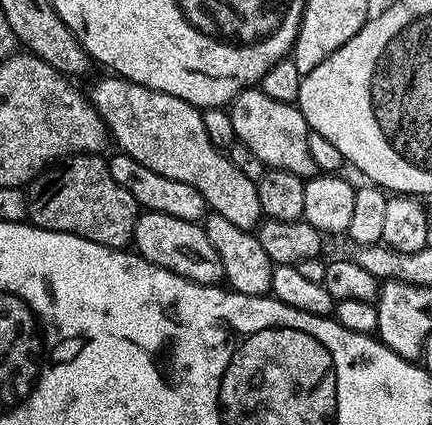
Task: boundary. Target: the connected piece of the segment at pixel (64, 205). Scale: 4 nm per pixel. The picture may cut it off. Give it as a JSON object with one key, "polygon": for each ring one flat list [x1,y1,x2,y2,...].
{"polygon":[[100,154,78,155,72,161,66,162,65,167,57,175,57,180,46,191,32,196,29,205,29,219,33,226,42,227,48,231,71,233,75,237,83,237,87,241,95,241,95,245,103,245,110,249,125,249,133,243,133,234,137,225,139,208,135,197,111,177,108,162]]}

